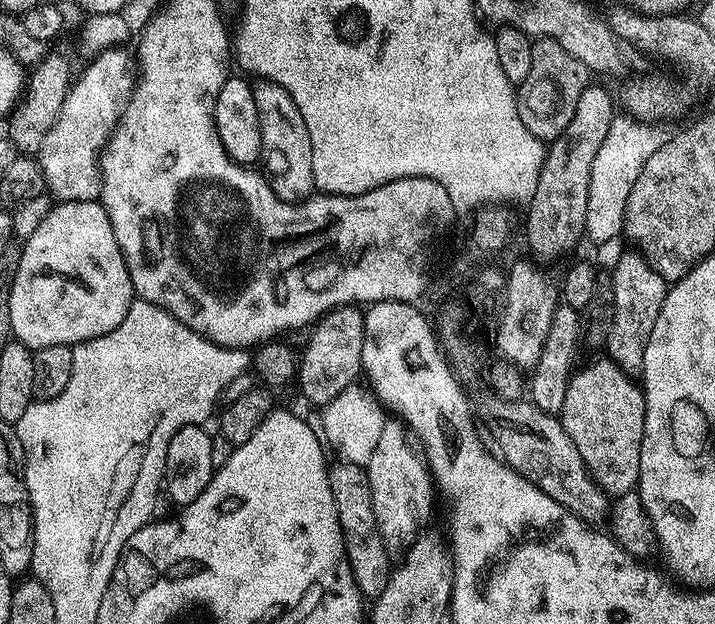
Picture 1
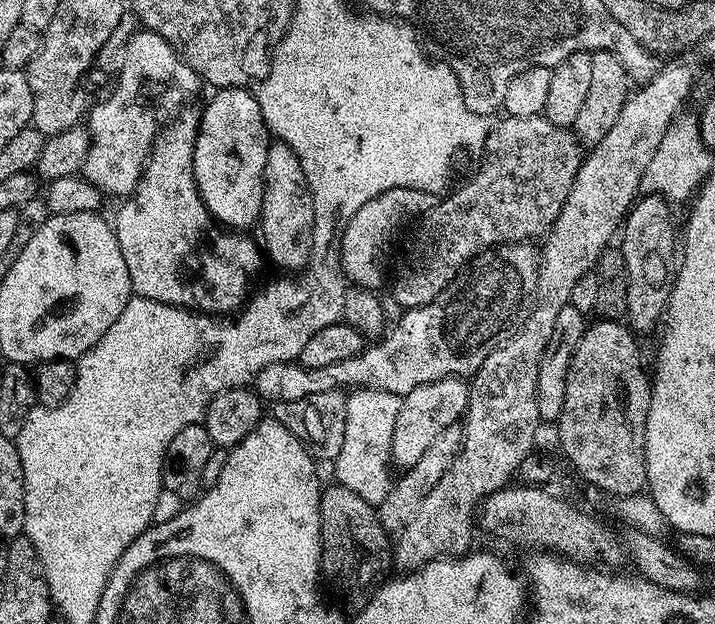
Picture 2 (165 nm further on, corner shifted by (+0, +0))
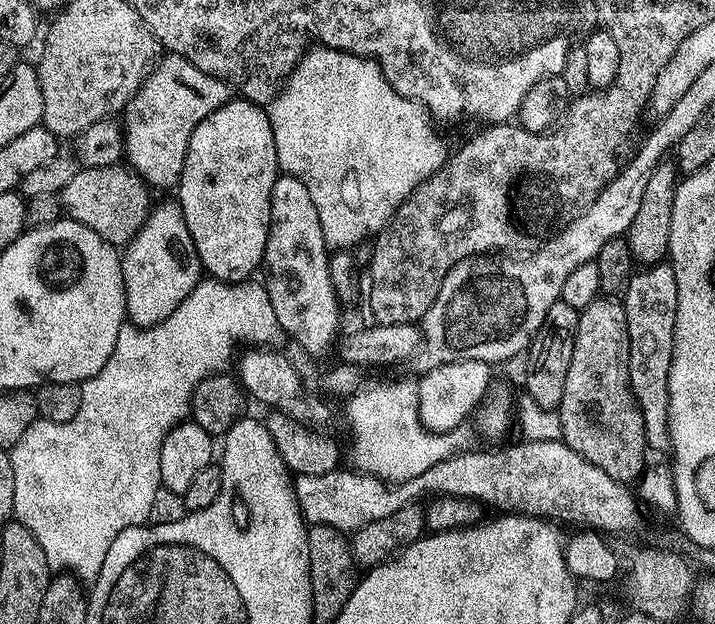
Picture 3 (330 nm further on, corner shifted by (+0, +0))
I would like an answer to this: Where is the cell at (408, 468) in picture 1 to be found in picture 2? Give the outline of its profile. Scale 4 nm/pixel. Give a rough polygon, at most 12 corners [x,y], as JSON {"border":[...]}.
{"border":[[459,376],[402,397],[391,463],[414,466],[468,411]]}

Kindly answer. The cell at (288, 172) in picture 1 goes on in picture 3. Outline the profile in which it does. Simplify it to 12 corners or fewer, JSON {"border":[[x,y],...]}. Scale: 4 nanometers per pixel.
{"border":[[277,175],[262,265],[281,333],[312,356],[341,335],[318,209]]}

